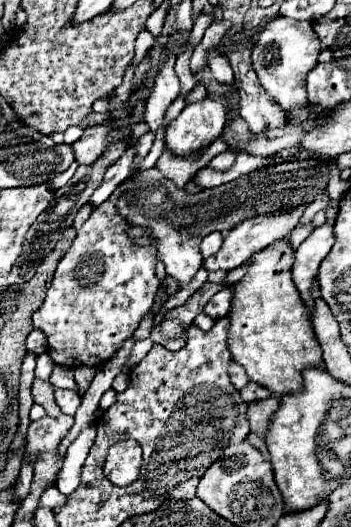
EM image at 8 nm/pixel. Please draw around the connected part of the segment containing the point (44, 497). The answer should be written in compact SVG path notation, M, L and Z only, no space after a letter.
M51 483L47 489L43 489L41 497L39 497L39 505L41 507L49 507L49 509L55 509L55 507L61 507L65 503L65 495L61 495L55 487L55 483Z

